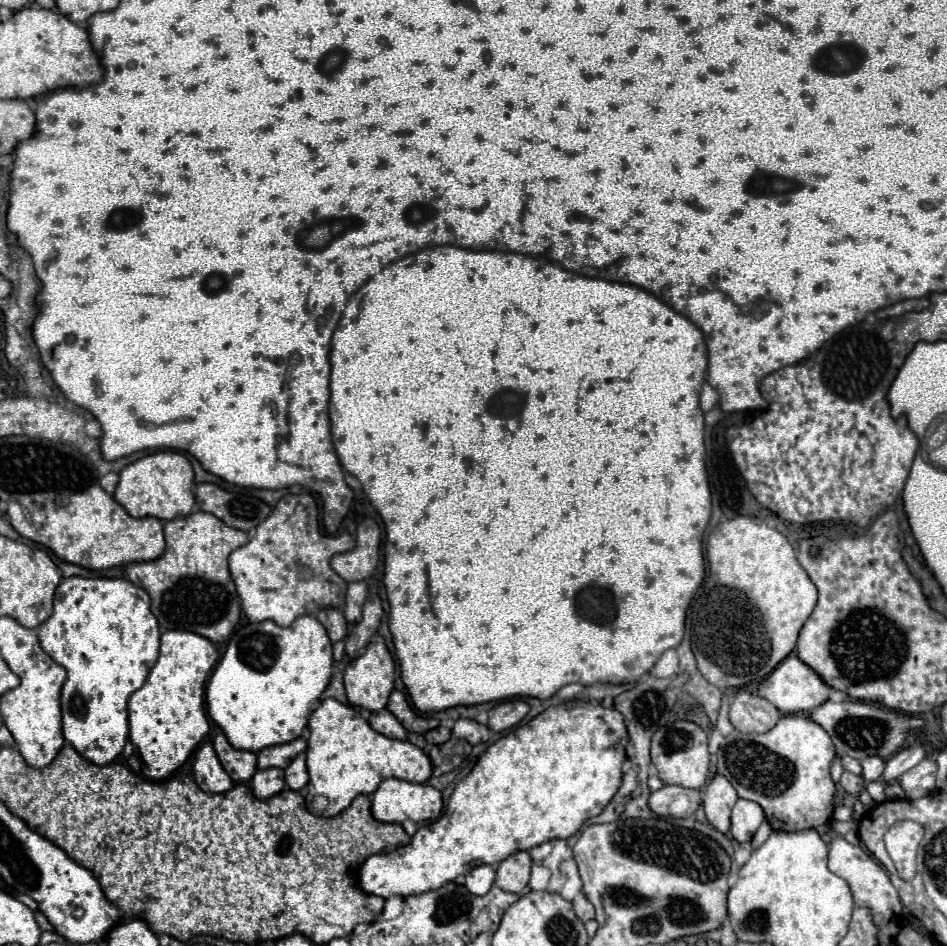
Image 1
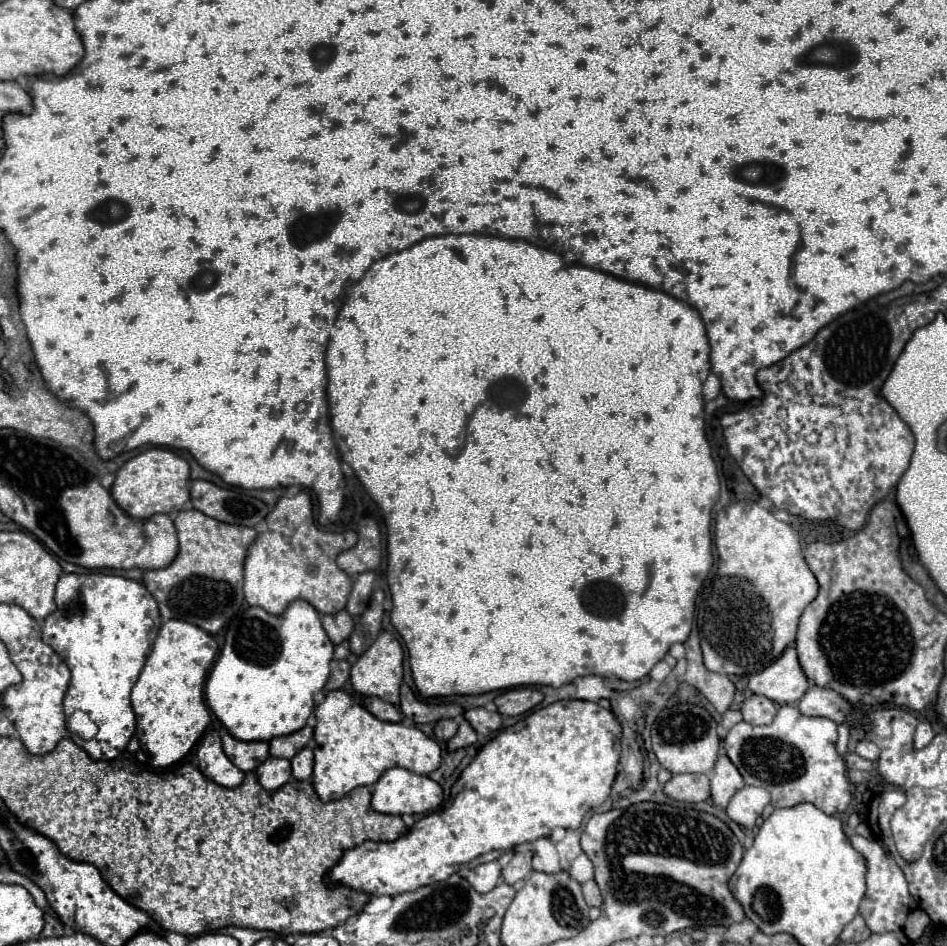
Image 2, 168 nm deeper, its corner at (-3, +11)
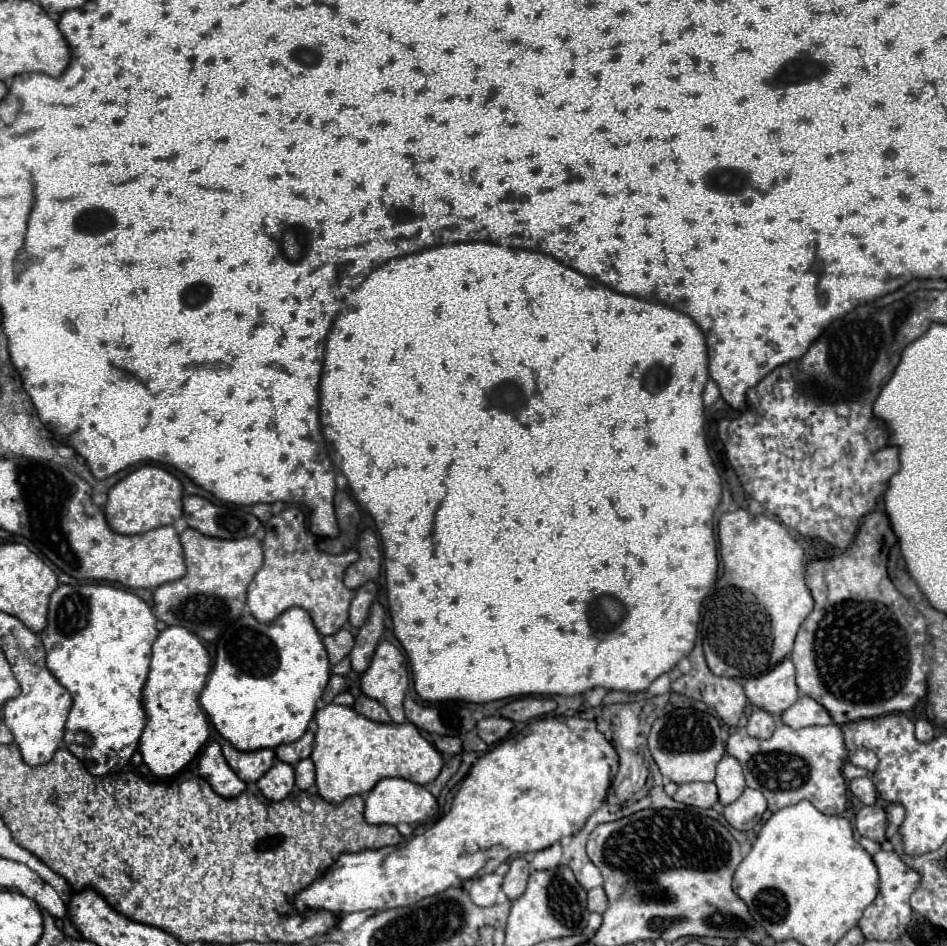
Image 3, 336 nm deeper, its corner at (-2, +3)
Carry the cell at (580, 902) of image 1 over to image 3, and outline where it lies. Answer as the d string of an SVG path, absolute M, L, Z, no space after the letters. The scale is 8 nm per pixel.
M596 887L596 889L588 891L588 909L596 911L600 915L608 909L608 897L606 897L602 887Z

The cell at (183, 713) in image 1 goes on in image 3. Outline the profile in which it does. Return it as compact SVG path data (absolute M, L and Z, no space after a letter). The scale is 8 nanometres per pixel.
M166 627L152 647L150 675L144 687L146 727L138 751L156 778L171 777L202 751L210 737L210 725L198 699L208 681L210 655L200 639L184 627Z

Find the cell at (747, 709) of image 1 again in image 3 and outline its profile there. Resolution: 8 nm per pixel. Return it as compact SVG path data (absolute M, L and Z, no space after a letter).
M756 709L750 717L748 717L748 725L746 725L746 733L750 737L756 739L768 739L776 729L776 721L768 711Z

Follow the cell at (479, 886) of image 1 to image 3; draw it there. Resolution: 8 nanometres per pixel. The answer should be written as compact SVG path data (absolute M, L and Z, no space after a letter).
M490 873L490 875L480 875L472 879L468 893L478 907L490 907L496 903L496 895L500 887L502 887L502 877L496 873Z

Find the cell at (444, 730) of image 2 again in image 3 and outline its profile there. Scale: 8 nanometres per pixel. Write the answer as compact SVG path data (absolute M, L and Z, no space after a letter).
M438 737L434 745L438 751L442 751L446 755L462 753L462 739L460 737Z

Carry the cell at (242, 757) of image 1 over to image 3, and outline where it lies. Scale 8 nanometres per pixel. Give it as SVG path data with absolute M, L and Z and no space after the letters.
M224 743L222 751L224 751L230 767L234 767L234 773L246 783L258 781L276 761L274 749L258 749L258 751L242 753L242 751L234 749L230 743Z

